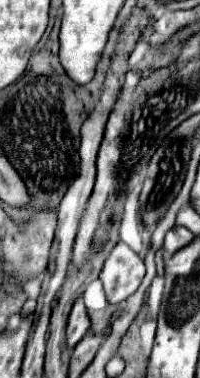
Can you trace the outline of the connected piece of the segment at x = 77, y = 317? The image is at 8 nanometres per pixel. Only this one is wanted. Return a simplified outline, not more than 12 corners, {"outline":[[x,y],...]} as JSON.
{"outline":[[79,299],[69,315],[67,349],[83,339],[89,317]]}

